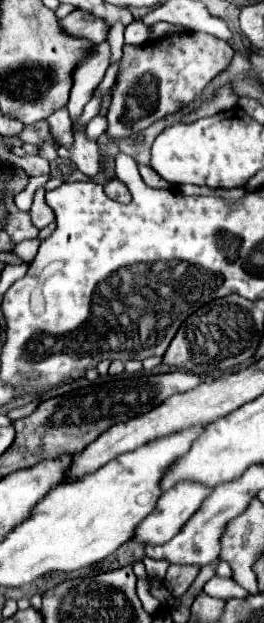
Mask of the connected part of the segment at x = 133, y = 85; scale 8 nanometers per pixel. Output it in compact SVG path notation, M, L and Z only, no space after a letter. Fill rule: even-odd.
M184 32L154 40L142 46L124 46L122 66L116 76L114 100L107 114L108 138L130 138L150 124L194 102L204 88L224 72L234 58L234 50L226 40L206 32ZM126 102L126 123L122 121ZM123 128L123 130L122 130Z

